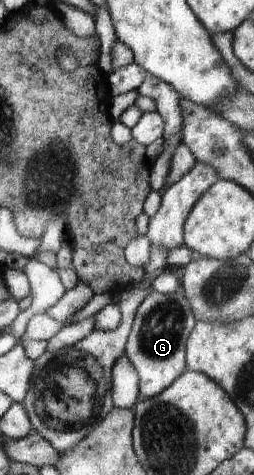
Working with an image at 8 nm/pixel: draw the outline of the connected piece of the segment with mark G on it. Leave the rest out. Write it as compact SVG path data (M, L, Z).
M152 291L139 306L125 353L137 368L140 392L145 398L161 395L188 370L187 342L196 323L196 315L185 291L170 294Z

